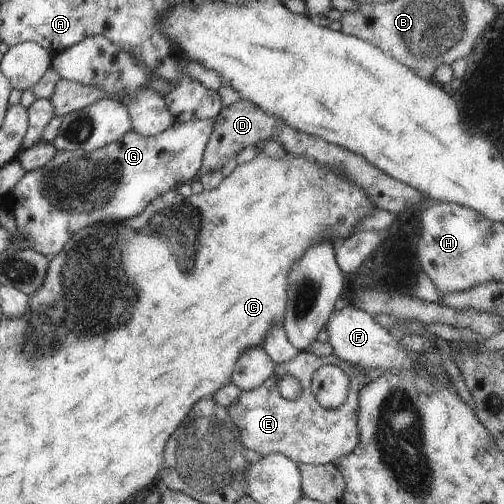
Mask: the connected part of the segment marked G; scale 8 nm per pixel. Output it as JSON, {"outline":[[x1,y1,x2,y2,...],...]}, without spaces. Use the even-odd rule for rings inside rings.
{"outline":[[190,119,174,122,170,128,152,137,145,137,130,130,118,142,106,144,90,152,57,150,56,156,50,162,46,162,42,168,26,172,10,190,2,206,13,212,20,234,28,236,28,249,52,260,56,254,62,252,62,248,66,246,72,235,86,226,104,218,123,221,138,216,160,194,175,190,182,183,190,184,197,178,212,130,214,130,214,119]]}

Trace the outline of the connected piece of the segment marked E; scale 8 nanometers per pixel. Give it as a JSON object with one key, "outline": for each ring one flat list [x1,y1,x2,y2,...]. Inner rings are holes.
{"outline":[[299,351,292,360,284,364,276,364,274,372,258,386,249,391,242,391,238,402,228,406,228,414,240,430,240,442,244,448,250,448,260,455,284,454,294,462,312,463,316,465,330,464,346,454,350,454,360,442,358,428,358,396,364,388,366,372,354,370,353,364,344,362,333,356,318,357,308,351],[326,363,342,368,350,378,350,390,342,406,324,408,314,396,311,389,312,374,319,366],[282,376,292,376,302,386,302,392,296,400,286,400,278,392,278,380]]}

